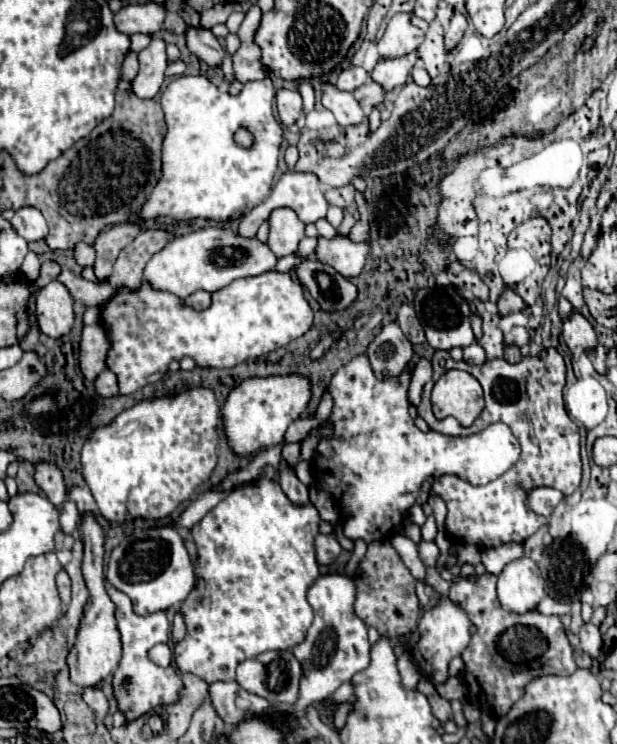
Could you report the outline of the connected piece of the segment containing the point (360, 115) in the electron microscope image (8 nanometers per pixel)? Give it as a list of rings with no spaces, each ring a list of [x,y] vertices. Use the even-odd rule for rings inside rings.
[[[324,84],[322,104],[336,116],[340,126],[358,126],[366,120],[366,114],[358,100],[350,92],[340,92],[330,84]]]

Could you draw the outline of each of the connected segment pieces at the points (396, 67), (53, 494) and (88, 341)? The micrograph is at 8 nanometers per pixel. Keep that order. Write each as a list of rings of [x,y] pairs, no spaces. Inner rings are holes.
[[[410,52],[400,58],[392,58],[392,60],[378,60],[378,64],[372,70],[372,78],[378,84],[382,84],[384,90],[402,86],[406,84],[406,78],[410,76],[410,70],[416,64],[416,60],[418,60],[416,52]]]
[[[40,462],[40,464],[36,464],[36,474],[34,476],[36,476],[36,484],[44,490],[48,500],[58,510],[62,510],[62,506],[66,502],[66,484],[64,484],[62,472],[58,470],[58,466]]]
[[[102,324],[94,326],[84,326],[82,338],[80,338],[80,370],[86,380],[96,380],[100,372],[106,368],[106,350],[108,350],[108,340],[106,340],[106,330]]]

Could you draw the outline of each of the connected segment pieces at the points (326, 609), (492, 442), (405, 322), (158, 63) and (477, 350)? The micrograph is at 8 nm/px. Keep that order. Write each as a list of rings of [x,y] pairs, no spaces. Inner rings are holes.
[[[330,570],[314,580],[308,588],[308,602],[314,610],[312,626],[306,632],[306,638],[292,648],[294,656],[302,664],[302,680],[300,680],[300,698],[292,712],[292,722],[288,728],[296,728],[296,722],[304,718],[304,708],[308,704],[320,702],[328,698],[342,682],[352,680],[352,676],[364,670],[370,664],[370,644],[366,624],[354,614],[356,602],[356,584],[354,578],[340,572]]]
[[[356,356],[348,364],[340,366],[328,384],[328,390],[334,398],[334,408],[330,414],[330,420],[334,424],[334,438],[322,440],[316,446],[314,476],[322,484],[322,488],[328,488],[340,510],[344,510],[344,534],[352,540],[362,538],[366,542],[374,542],[386,540],[396,534],[402,526],[402,520],[406,518],[408,508],[416,502],[418,488],[428,476],[456,474],[470,484],[484,486],[502,476],[520,460],[520,444],[506,424],[490,424],[482,432],[466,438],[450,438],[438,432],[422,432],[408,414],[408,382],[410,372],[406,370],[398,378],[378,380],[370,368],[368,358]]]
[[[402,306],[402,308],[398,310],[396,322],[400,324],[404,336],[406,336],[412,344],[422,344],[422,342],[426,342],[424,330],[422,330],[422,326],[420,326],[420,322],[418,322],[418,318],[416,318],[412,306]]]
[[[152,40],[148,48],[144,48],[140,58],[140,70],[138,76],[132,80],[132,90],[138,98],[154,98],[164,82],[164,70],[166,70],[166,42],[164,40]]]
[[[474,342],[468,348],[464,348],[464,360],[468,364],[484,364],[486,362],[486,352],[478,342]]]

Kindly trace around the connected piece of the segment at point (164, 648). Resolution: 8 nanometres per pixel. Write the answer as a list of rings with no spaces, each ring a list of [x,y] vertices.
[[[156,644],[154,648],[150,648],[148,658],[150,658],[154,664],[160,664],[162,668],[168,668],[168,666],[172,664],[172,650],[170,650],[168,644]]]

